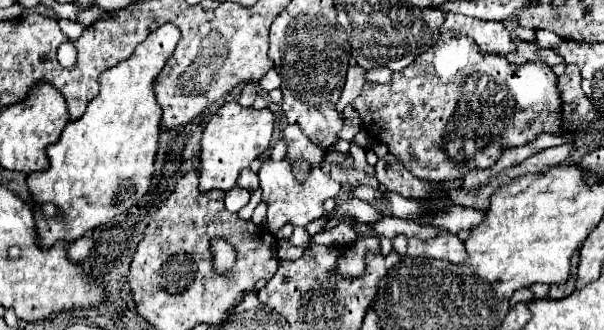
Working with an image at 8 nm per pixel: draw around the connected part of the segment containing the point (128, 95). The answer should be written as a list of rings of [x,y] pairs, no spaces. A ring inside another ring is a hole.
[[[170,22],[154,30],[128,60],[100,76],[100,94],[84,116],[68,122],[62,138],[46,148],[50,166],[30,174],[26,182],[34,204],[52,202],[62,210],[62,218],[44,218],[36,212],[40,246],[52,246],[56,240],[74,242],[88,230],[108,224],[148,192],[162,124],[154,86],[178,40],[180,30]]]

